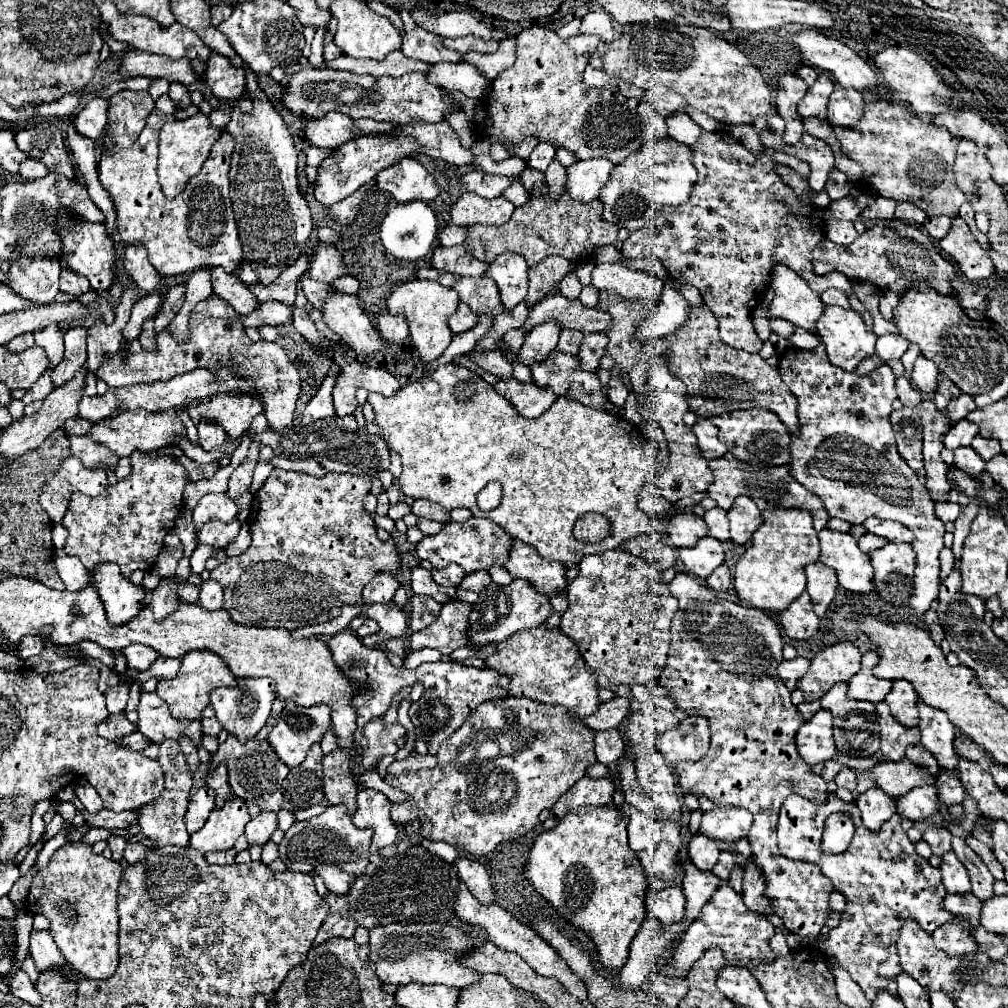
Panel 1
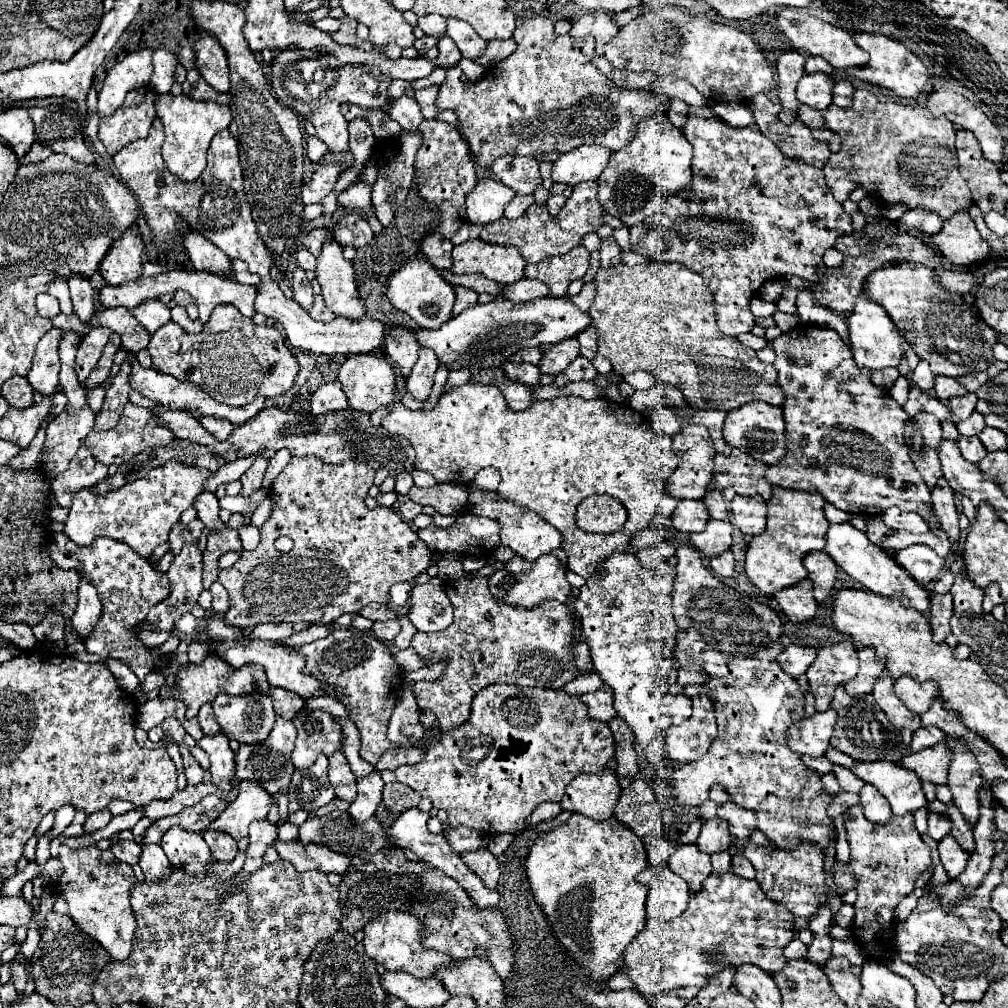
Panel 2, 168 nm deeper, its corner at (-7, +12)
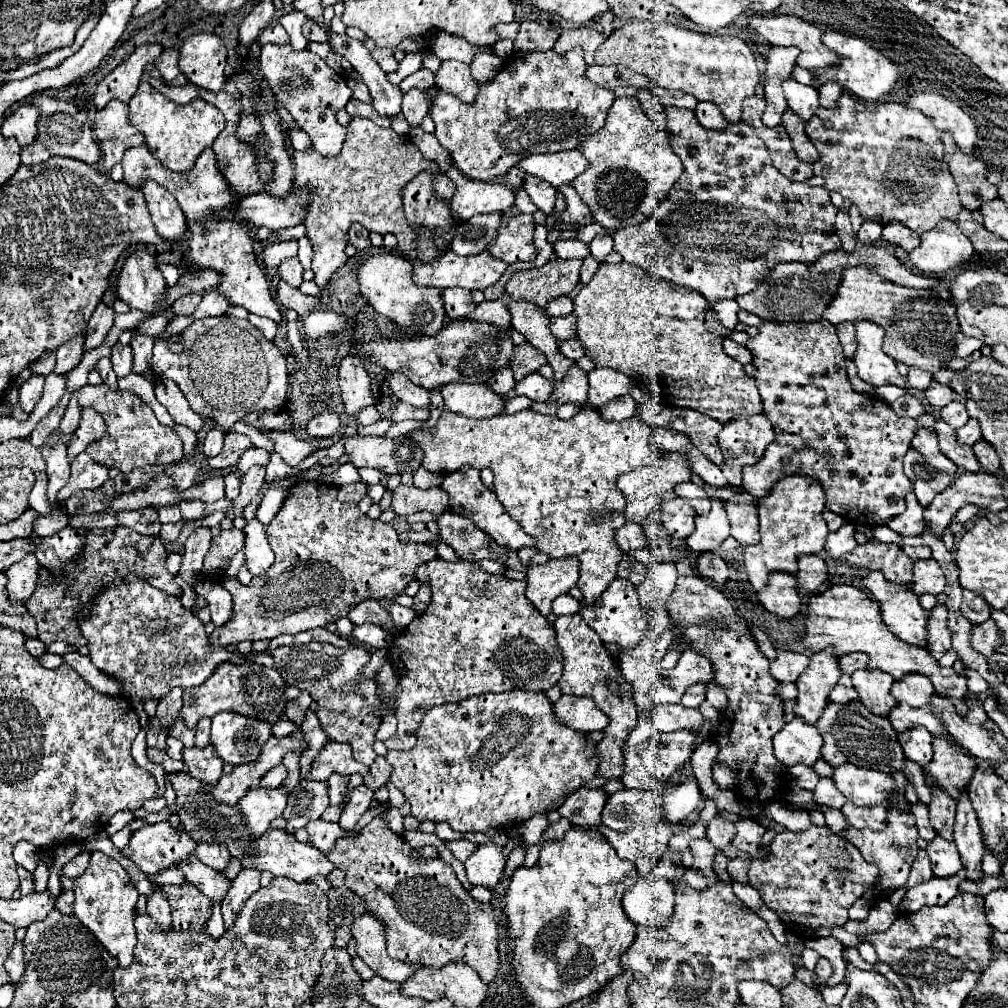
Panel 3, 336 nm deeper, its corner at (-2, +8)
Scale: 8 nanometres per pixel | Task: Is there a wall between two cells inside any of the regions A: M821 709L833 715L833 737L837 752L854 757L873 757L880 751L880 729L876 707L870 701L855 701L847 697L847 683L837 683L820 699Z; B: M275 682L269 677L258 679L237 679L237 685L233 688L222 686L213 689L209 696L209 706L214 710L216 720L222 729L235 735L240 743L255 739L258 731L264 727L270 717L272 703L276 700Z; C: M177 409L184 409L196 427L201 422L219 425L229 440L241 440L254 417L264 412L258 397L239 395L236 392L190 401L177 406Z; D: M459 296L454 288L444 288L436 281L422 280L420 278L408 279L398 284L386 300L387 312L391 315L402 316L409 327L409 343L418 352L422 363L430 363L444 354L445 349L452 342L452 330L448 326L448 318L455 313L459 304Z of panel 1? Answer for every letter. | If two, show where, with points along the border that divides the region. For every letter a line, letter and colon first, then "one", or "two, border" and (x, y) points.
A: one
B: one
C: one
D: one

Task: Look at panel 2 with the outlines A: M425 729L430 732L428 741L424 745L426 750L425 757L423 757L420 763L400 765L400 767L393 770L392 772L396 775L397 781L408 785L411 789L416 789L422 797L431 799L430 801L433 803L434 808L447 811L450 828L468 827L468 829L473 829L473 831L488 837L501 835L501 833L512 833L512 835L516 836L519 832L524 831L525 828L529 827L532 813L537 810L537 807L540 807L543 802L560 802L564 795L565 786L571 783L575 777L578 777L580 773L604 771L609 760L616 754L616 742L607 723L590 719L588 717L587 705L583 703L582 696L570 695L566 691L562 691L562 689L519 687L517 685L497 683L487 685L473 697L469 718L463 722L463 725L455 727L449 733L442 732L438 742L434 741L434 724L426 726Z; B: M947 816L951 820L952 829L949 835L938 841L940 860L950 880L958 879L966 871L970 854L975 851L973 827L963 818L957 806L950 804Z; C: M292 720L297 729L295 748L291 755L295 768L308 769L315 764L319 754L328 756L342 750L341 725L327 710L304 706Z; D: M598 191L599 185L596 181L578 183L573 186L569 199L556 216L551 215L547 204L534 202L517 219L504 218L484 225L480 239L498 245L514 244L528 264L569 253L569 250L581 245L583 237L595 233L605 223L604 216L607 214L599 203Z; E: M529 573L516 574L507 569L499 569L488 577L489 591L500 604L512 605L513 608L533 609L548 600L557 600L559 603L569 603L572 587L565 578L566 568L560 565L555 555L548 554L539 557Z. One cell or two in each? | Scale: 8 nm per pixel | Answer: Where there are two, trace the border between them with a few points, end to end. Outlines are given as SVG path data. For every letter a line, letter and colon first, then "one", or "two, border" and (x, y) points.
A: one
B: two, border (950, 833), (959, 844), (969, 854)
C: one
D: one
E: one

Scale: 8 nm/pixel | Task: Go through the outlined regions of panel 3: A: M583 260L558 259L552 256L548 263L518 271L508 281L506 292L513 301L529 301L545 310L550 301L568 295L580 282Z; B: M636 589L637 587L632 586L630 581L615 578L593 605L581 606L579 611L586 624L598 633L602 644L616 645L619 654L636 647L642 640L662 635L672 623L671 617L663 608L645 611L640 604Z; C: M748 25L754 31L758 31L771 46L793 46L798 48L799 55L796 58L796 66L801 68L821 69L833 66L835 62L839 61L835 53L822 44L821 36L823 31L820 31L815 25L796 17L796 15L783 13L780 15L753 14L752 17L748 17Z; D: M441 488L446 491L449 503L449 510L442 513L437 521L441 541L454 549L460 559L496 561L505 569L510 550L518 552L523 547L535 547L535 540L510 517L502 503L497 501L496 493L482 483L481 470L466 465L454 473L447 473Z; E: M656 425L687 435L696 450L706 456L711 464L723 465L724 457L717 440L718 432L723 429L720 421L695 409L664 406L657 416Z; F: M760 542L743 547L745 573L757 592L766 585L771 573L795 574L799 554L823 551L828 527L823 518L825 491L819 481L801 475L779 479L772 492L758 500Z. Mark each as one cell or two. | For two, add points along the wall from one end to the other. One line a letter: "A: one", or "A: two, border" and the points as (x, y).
A: one
B: one
C: one
D: two, border (449, 510), (469, 518), (479, 529), (509, 550)
E: one
F: one

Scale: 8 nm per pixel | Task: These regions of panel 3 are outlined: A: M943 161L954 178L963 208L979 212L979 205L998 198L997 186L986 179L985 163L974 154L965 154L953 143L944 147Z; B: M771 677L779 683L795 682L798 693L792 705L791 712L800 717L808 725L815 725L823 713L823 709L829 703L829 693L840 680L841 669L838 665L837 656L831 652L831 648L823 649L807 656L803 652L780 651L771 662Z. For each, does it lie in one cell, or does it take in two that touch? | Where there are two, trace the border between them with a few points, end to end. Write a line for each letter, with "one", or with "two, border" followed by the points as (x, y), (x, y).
A: one
B: two, border (809, 656), (808, 663), (795, 681)

